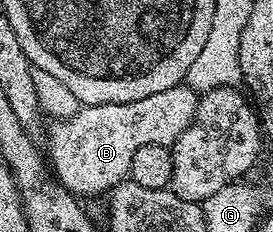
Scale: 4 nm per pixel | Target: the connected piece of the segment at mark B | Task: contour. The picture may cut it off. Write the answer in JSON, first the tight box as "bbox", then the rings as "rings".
{"bbox":[48,84,199,196],"rings":[[[183,84],[156,92],[156,96],[148,96],[144,100],[82,106],[70,118],[51,121],[48,126],[48,160],[53,177],[75,196],[105,195],[116,184],[127,181],[132,155],[144,148],[144,144],[173,146],[180,132],[184,132],[194,119],[198,99],[199,95],[189,85]]]}

